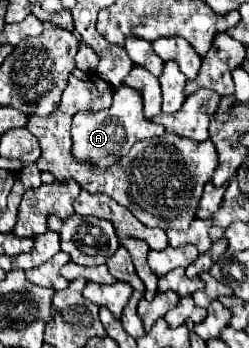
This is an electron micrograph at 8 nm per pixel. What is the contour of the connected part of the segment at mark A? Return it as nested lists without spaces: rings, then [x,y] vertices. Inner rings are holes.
[[[122,85],[114,91],[112,107],[100,113],[92,111],[80,111],[72,119],[72,153],[78,161],[88,161],[100,167],[110,167],[118,159],[114,155],[124,155],[130,151],[130,147],[140,139],[152,139],[160,137],[164,133],[162,125],[156,125],[154,121],[148,121],[142,113],[142,99],[138,91]]]

